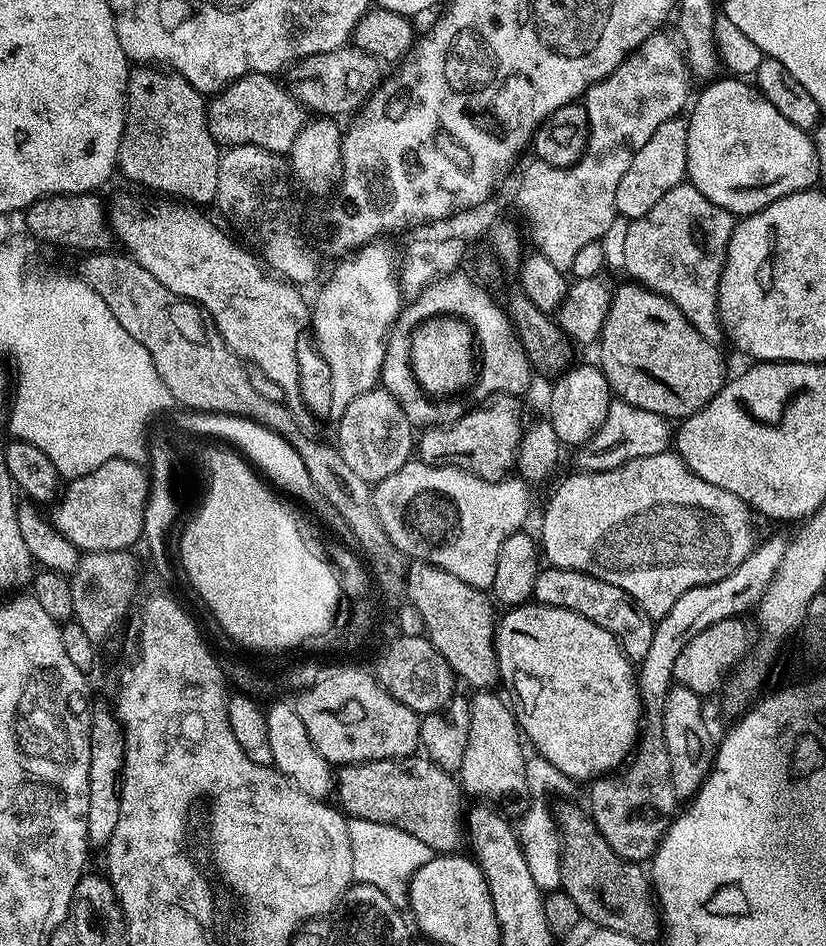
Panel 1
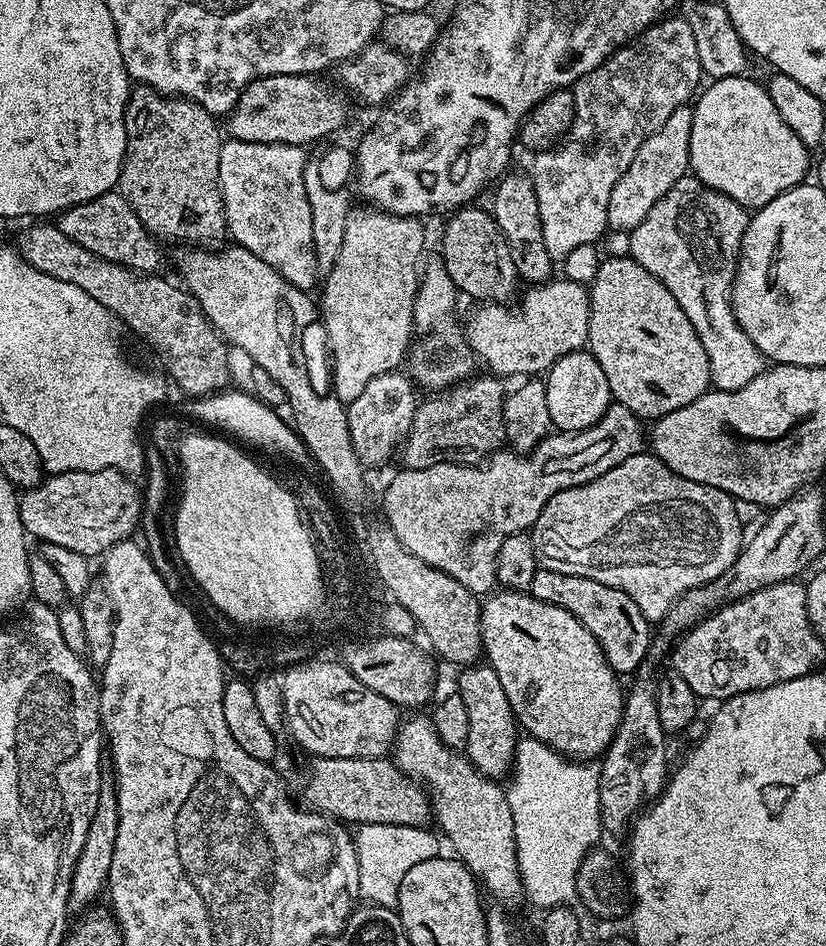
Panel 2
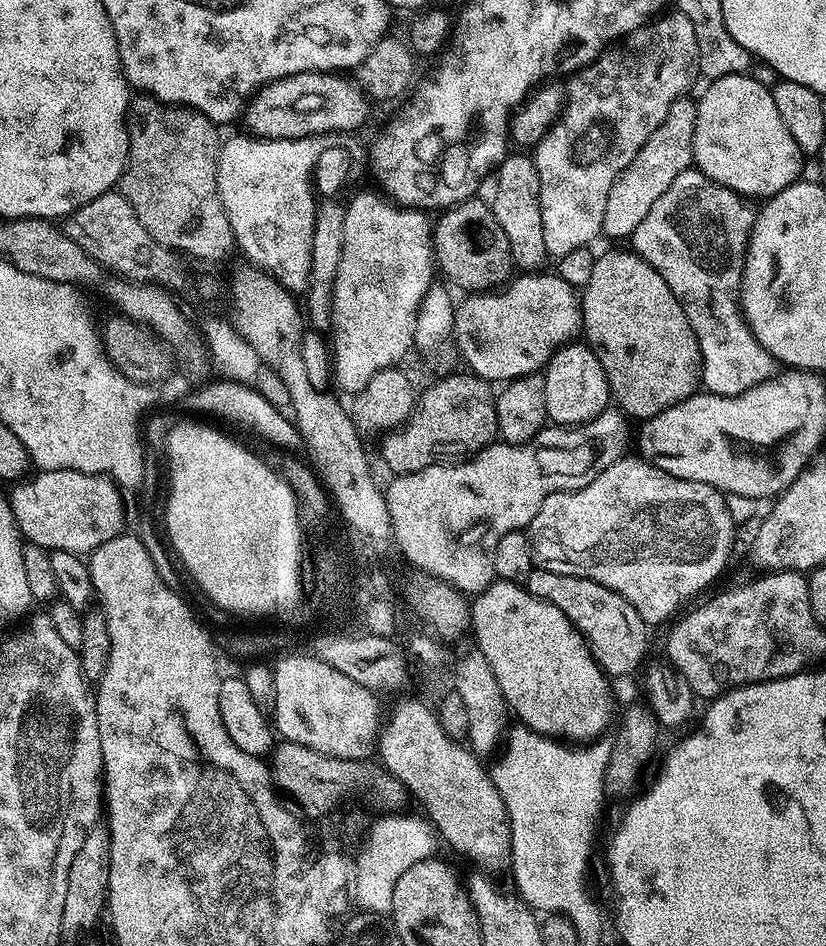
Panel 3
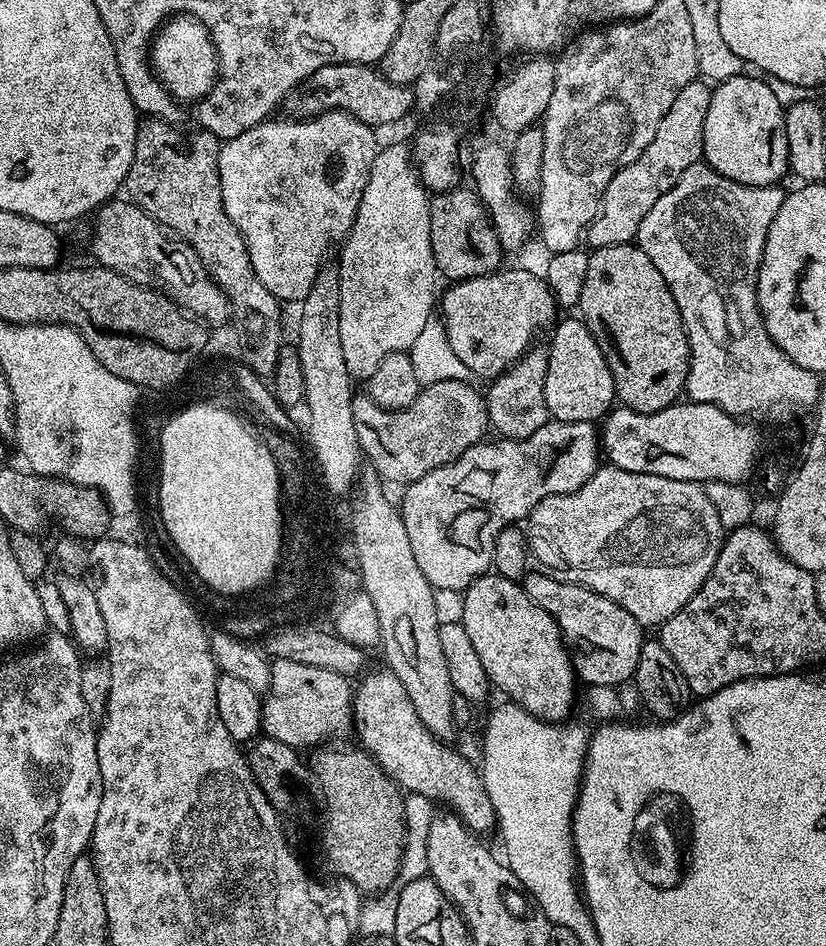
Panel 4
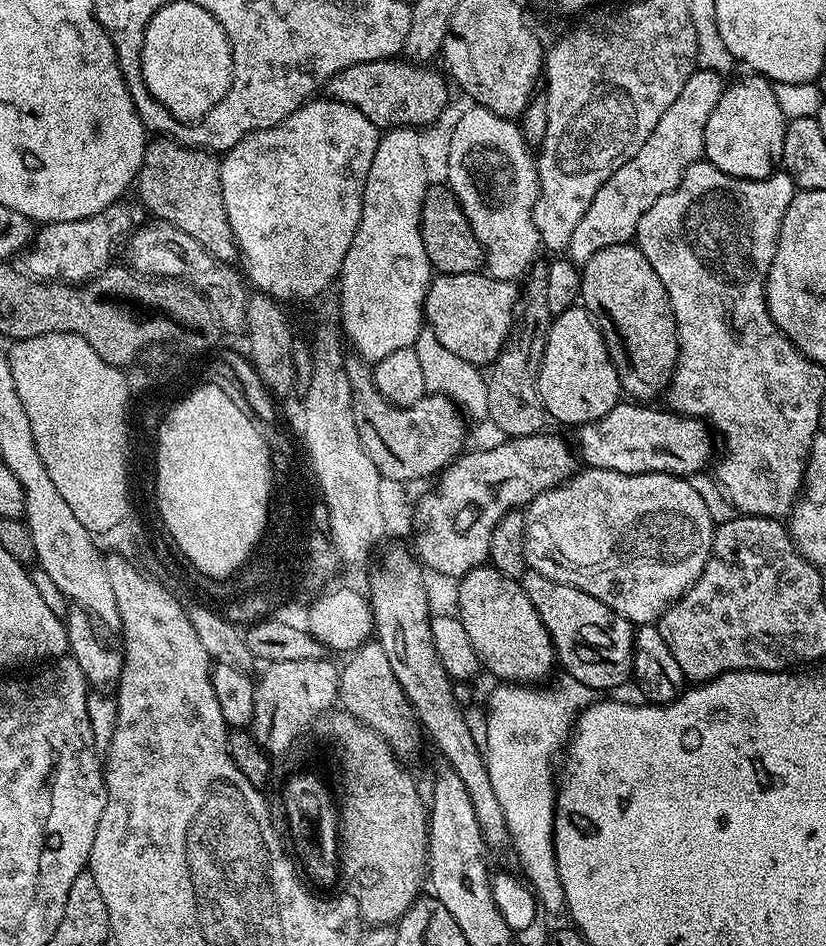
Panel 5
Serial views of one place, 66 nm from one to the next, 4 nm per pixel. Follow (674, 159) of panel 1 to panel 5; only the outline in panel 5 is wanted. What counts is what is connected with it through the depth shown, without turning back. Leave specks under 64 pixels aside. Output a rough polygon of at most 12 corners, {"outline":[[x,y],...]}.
{"outline":[[692,72],[570,234],[582,266],[635,237],[704,155],[726,80]]}

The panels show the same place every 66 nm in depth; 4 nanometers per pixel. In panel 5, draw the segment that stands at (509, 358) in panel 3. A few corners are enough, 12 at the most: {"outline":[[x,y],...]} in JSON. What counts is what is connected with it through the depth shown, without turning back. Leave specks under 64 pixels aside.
{"outline":[[483,271],[433,275],[424,318],[466,363],[505,346],[518,288]]}

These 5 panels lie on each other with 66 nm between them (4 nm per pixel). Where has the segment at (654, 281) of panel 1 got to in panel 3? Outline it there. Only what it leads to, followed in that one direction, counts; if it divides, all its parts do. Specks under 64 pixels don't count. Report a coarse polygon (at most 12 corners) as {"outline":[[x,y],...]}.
{"outline":[[693,166],[630,237],[686,310],[703,387],[778,372],[738,299],[758,215]]}

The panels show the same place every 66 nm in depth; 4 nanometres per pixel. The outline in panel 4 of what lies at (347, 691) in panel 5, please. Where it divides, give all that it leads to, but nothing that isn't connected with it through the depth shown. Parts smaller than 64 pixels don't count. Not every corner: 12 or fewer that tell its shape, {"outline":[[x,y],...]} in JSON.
{"outline":[[380,666],[352,698],[359,743],[397,788],[497,827],[477,765],[426,730]]}

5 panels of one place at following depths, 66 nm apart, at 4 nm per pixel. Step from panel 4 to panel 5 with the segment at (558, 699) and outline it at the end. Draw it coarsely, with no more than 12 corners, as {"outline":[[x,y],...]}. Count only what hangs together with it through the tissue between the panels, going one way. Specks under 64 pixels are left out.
{"outline":[[491,566],[459,577],[456,608],[500,682],[557,663],[523,583]]}

